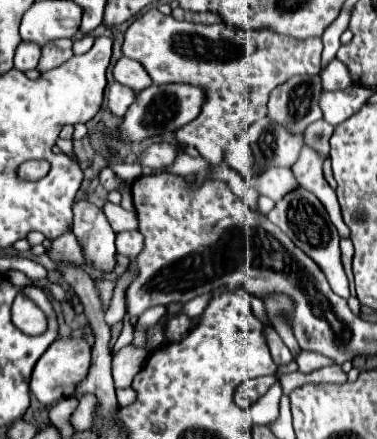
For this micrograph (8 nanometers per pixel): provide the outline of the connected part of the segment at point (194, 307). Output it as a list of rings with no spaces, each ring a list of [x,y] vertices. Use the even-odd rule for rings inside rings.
[[[203,295],[203,297],[197,297],[197,299],[191,299],[189,303],[183,305],[183,309],[179,313],[187,313],[187,317],[199,317],[207,305],[211,295]]]

